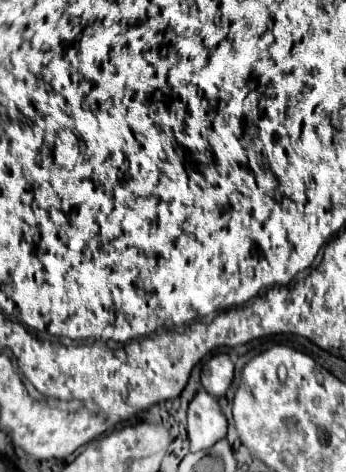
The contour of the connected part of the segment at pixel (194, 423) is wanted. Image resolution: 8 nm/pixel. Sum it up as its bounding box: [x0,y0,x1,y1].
[187,392,227,452]

